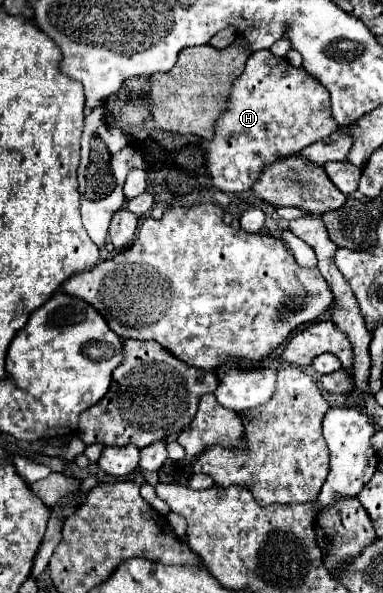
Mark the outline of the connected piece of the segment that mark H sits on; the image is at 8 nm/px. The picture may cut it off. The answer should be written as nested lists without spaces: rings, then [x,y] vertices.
[[[257,50],[249,56],[245,72],[235,80],[229,108],[219,118],[215,138],[209,144],[207,166],[213,184],[221,192],[233,194],[251,190],[265,166],[301,152],[305,146],[331,136],[337,128],[327,88],[303,68],[291,66],[287,58],[275,58],[269,50]]]

